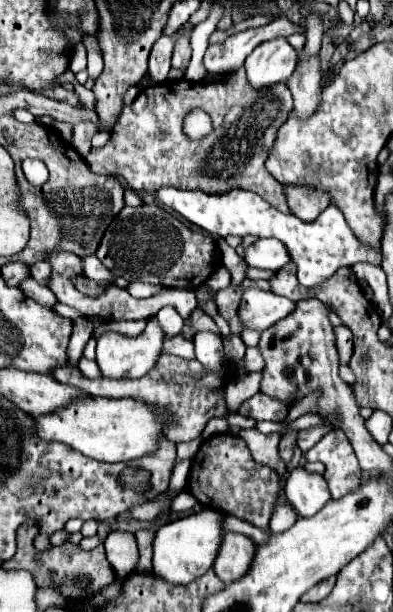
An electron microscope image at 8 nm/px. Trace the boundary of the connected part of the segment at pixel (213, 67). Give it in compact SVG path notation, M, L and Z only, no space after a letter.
M279 16L273 22L269 22L267 26L259 26L259 28L249 28L243 30L239 34L229 36L223 42L211 44L205 52L205 68L207 72L215 74L221 70L221 74L229 74L229 70L239 68L245 58L253 52L255 46L259 46L265 40L273 40L279 36L289 36L301 32L291 20L287 20L287 16Z

